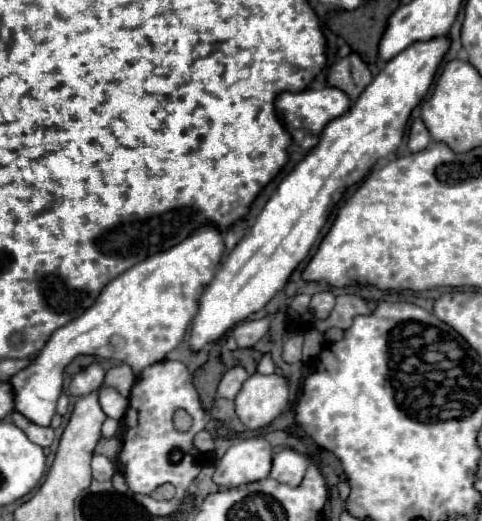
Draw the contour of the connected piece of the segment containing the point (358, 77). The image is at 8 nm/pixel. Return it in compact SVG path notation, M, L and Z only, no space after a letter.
M350 53L348 57L336 61L328 71L328 83L332 87L342 89L352 101L360 97L366 85L372 83L372 73L366 63L358 57L358 53Z

